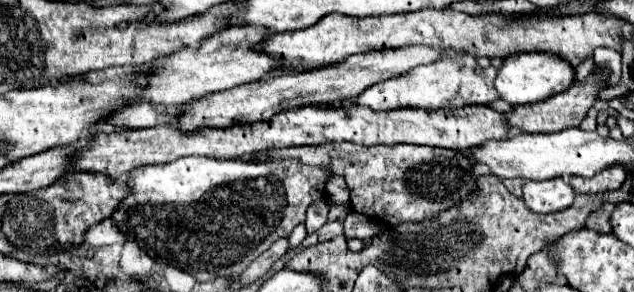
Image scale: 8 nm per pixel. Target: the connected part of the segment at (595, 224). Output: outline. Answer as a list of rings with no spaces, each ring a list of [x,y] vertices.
[[[606,203],[606,207],[602,207],[602,211],[594,211],[594,215],[590,215],[590,219],[586,219],[586,227],[594,229],[598,233],[610,233],[608,219],[610,219],[612,209],[614,209],[614,205]]]

